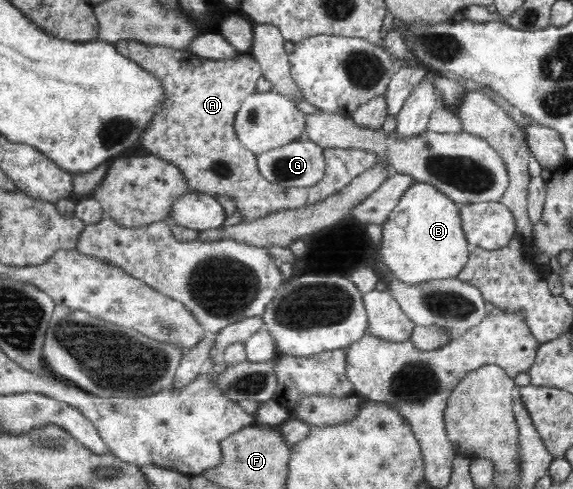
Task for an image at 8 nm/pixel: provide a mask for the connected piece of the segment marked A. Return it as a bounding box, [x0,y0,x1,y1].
[114,39,379,223]

